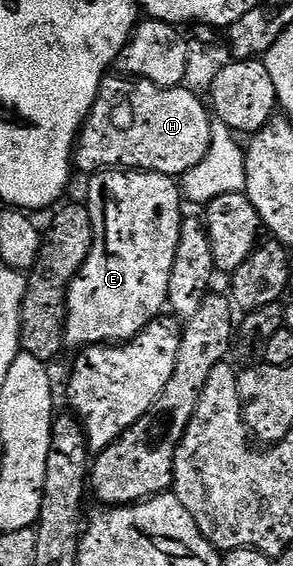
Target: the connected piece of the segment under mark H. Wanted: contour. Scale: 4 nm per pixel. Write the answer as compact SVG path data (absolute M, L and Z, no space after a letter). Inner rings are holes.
M131 76L112 77L105 77L96 103L80 128L74 151L74 166L77 171L85 170L85 175L91 176L102 170L123 168L176 178L190 172L190 168L202 164L206 152L210 152L214 118L201 95L200 99L194 91L187 90L187 85L184 84L159 86Z

